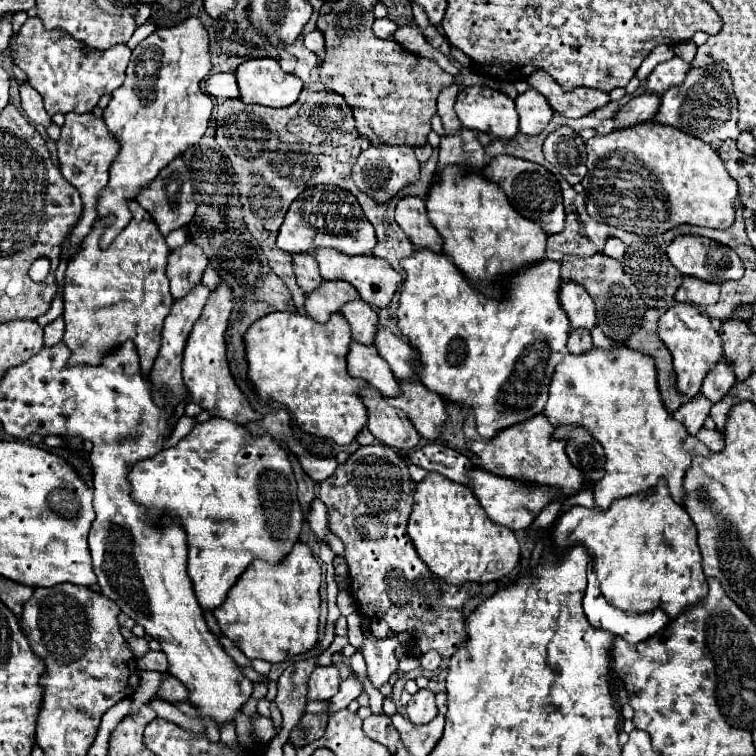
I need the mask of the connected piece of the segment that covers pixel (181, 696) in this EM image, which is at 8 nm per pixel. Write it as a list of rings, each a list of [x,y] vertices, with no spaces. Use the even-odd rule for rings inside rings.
[[[165,678],[165,680],[161,682],[157,694],[159,694],[161,698],[177,704],[177,702],[185,702],[185,700],[189,698],[187,690],[189,690],[189,688],[187,688],[183,682],[179,682],[177,678]]]

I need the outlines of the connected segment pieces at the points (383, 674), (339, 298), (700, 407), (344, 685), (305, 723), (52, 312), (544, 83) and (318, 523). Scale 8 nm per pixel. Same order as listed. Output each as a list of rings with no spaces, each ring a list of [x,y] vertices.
[[[401,633],[399,638],[385,638],[385,640],[377,640],[377,638],[365,638],[361,654],[365,656],[367,662],[367,676],[373,684],[373,688],[381,688],[389,676],[397,670],[397,658],[395,658],[395,646],[399,642],[408,643],[412,639],[411,634]]]
[[[323,280],[321,288],[317,288],[317,292],[307,294],[305,310],[313,320],[327,322],[331,314],[339,312],[347,302],[357,300],[357,298],[359,298],[359,292],[351,284],[341,282],[341,280],[337,280],[337,282]]]
[[[697,394],[695,398],[691,398],[689,402],[685,402],[675,414],[673,418],[679,420],[689,434],[697,434],[697,430],[703,426],[705,418],[709,416],[709,410],[711,410],[713,402],[709,398],[705,398],[703,394]]]
[[[349,674],[349,676],[341,682],[341,690],[329,700],[329,702],[331,702],[329,714],[345,708],[345,706],[347,706],[351,700],[355,700],[361,692],[363,692],[363,682],[361,682],[361,678],[359,678],[357,674]]]
[[[303,714],[299,724],[291,730],[289,740],[293,742],[293,746],[305,746],[317,738],[323,736],[325,732],[325,724],[327,724],[327,716],[329,714]]]
[[[57,292],[55,300],[51,302],[51,308],[49,308],[49,312],[47,312],[45,316],[40,316],[37,318],[36,321],[40,326],[45,326],[45,324],[49,324],[51,320],[55,320],[55,318],[57,318],[61,312],[63,312],[63,298],[61,298],[61,294]]]
[[[535,70],[529,78],[527,84],[531,88],[537,88],[541,92],[553,110],[561,112],[563,116],[569,118],[579,118],[585,116],[609,102],[609,94],[593,88],[573,88],[573,90],[563,90],[557,80],[553,80],[545,70]]]
[[[315,498],[311,502],[311,508],[307,510],[307,520],[309,520],[309,526],[311,530],[315,532],[317,538],[325,540],[325,528],[327,528],[327,508]]]

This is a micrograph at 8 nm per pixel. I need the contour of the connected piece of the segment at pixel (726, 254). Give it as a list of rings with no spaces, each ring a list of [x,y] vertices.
[[[693,234],[677,236],[667,246],[667,256],[681,274],[695,276],[695,278],[701,278],[707,282],[721,284],[725,280],[739,280],[743,276],[743,262],[739,260],[739,256],[729,246],[723,246],[705,236],[693,236]]]

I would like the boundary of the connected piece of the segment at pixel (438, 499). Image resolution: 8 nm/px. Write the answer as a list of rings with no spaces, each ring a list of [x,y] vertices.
[[[435,472],[427,474],[423,482],[417,484],[415,496],[413,496],[413,512],[409,516],[407,524],[409,538],[413,540],[413,546],[419,554],[419,558],[427,564],[427,568],[439,576],[447,584],[463,584],[467,580],[471,582],[495,582],[507,576],[519,562],[519,542],[511,528],[499,526],[485,516],[485,510],[481,508],[479,500],[471,492],[469,486],[457,484],[445,476],[437,476]]]

